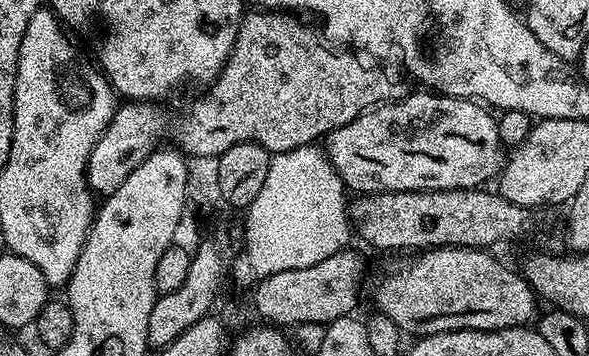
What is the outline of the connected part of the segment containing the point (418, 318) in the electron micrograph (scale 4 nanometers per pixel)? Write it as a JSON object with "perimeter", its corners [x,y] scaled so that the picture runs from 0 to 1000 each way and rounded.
{"perimeter":[[[737,694],[689,719],[694,725],[677,736],[642,795],[640,815],[633,823],[633,846],[640,854],[638,876],[655,879],[676,913],[683,938],[708,935],[701,941],[710,949],[781,924],[876,924],[896,916],[913,876],[913,837],[879,758],[876,767],[874,758],[862,756],[834,713],[822,699]]]}

